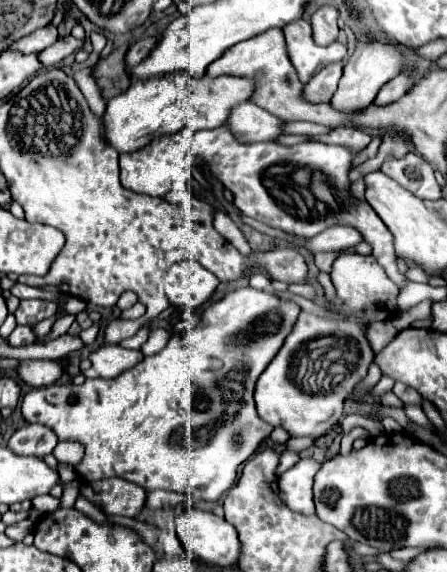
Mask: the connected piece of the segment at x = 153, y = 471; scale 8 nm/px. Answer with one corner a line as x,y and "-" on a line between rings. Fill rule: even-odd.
242,288
234,290
234,292
226,294
222,300
210,304
202,312
202,320
194,328
190,328
188,332
173,334
170,342
158,354
146,356
140,364
136,364
134,368
122,372
120,376
116,376
112,380
94,378
94,380
86,380
82,386
68,382
68,384
52,384
52,386
46,386
46,388
34,388
22,400
22,414
24,414
26,422
50,426
58,434
60,440
80,440
86,446
84,460
82,460
82,464
76,466
76,472
84,482
94,482
94,480
118,476
118,478
126,478
128,482
142,486
144,490
164,488
164,490
182,492
182,494
188,494
188,496
194,496
194,498
200,498
200,500
218,500
236,482
238,466
248,456
252,456
272,432
272,426
258,418
256,408
254,408
254,400
252,400
252,392
254,392
254,384
256,384
258,376
264,372
264,368
270,364
270,360
278,354
286,336
290,334
290,330
296,322
296,314
298,314
298,310
296,310
294,302
282,302
280,298
276,298
274,294
268,294
264,290
242,290

